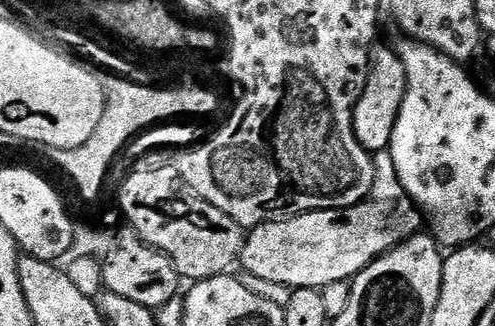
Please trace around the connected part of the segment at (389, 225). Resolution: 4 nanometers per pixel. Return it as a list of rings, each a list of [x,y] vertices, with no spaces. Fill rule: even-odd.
[[[363,201],[342,211],[309,211],[290,219],[262,223],[245,236],[240,247],[240,267],[264,281],[284,286],[324,288],[336,281],[350,281],[374,259],[381,259],[399,241],[415,234],[420,227],[417,214],[397,223],[381,206],[369,207]]]

